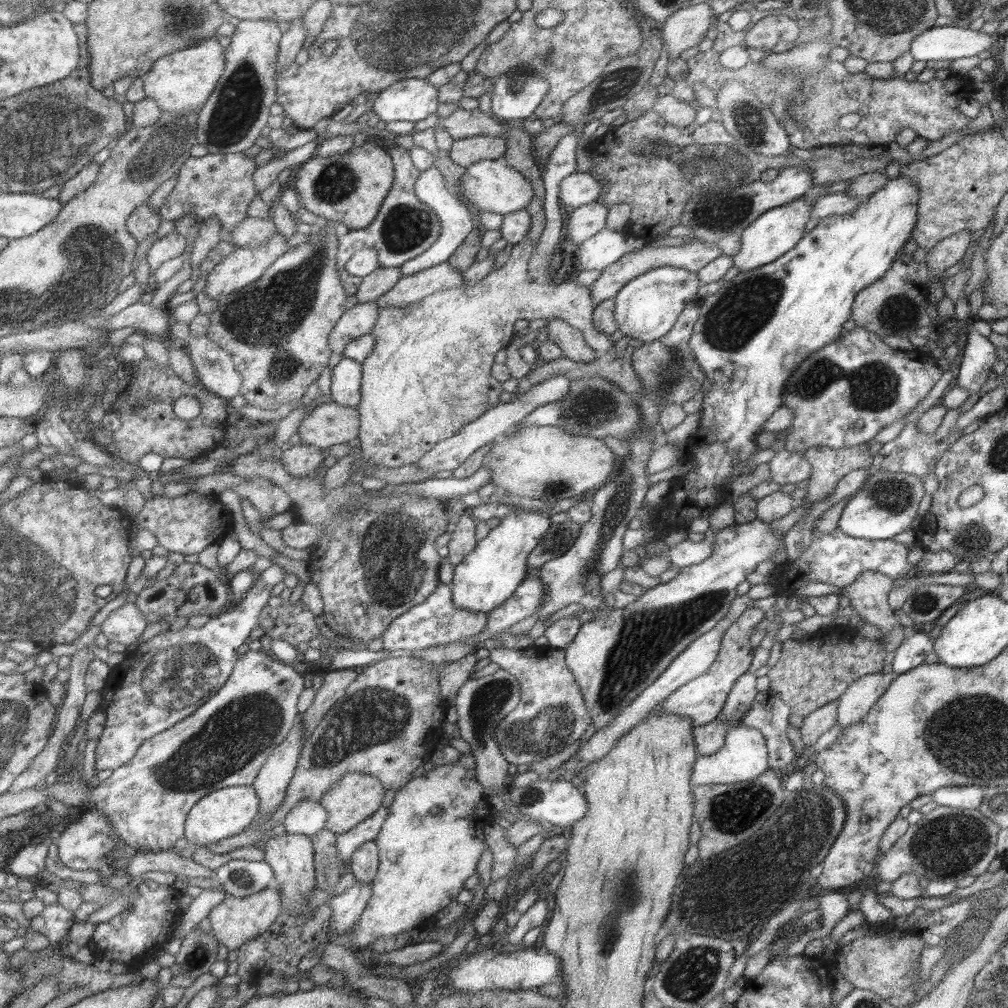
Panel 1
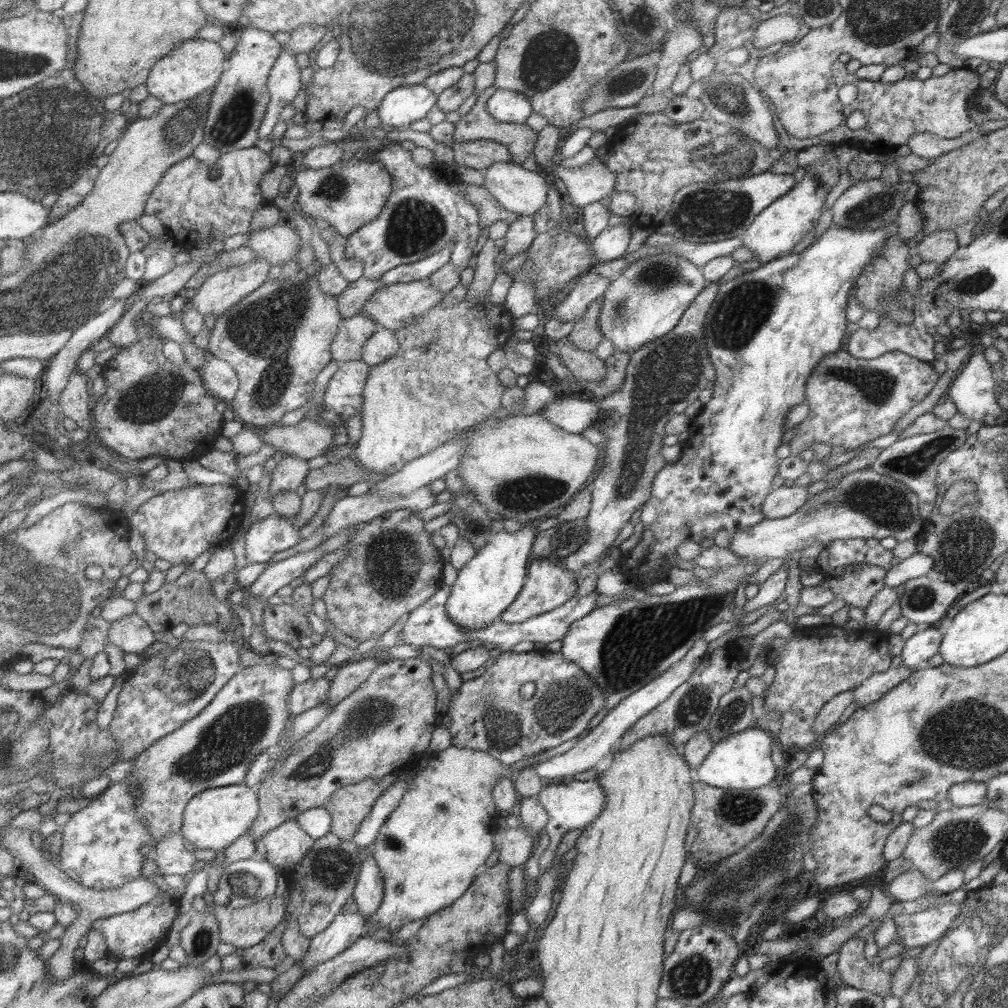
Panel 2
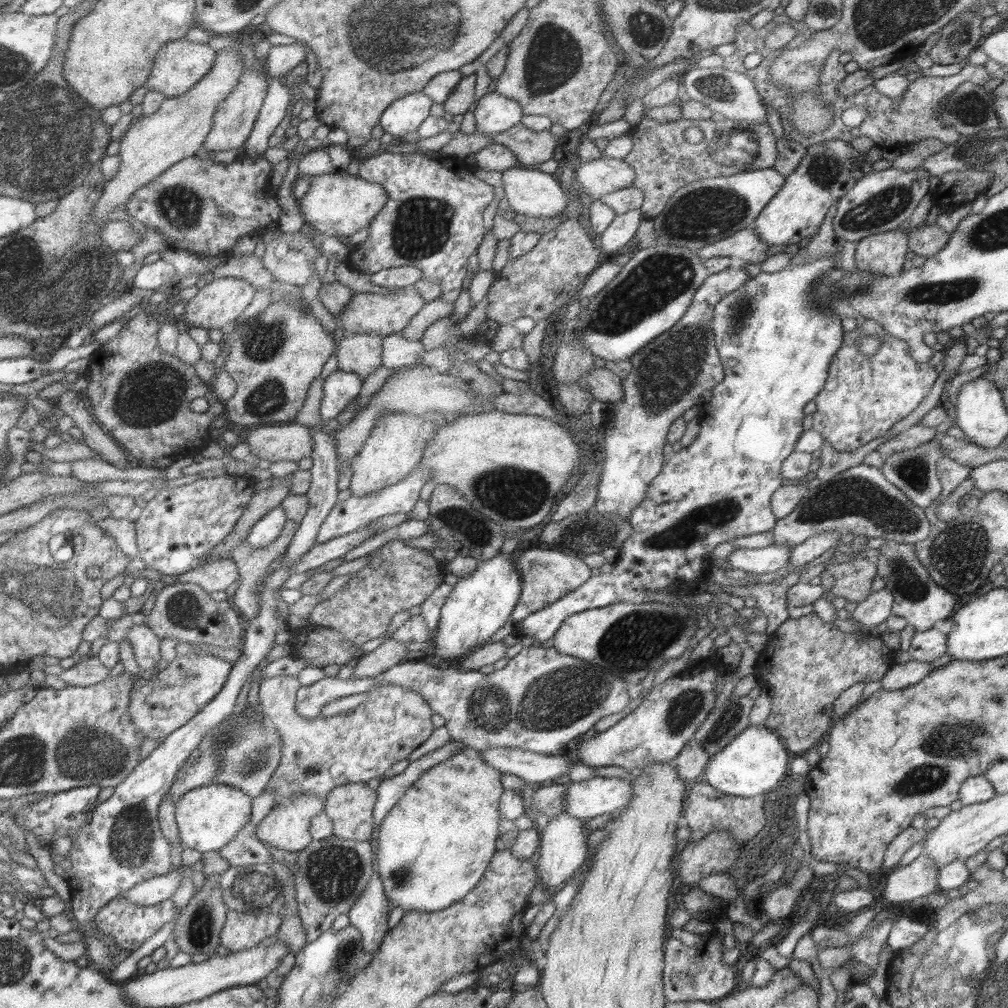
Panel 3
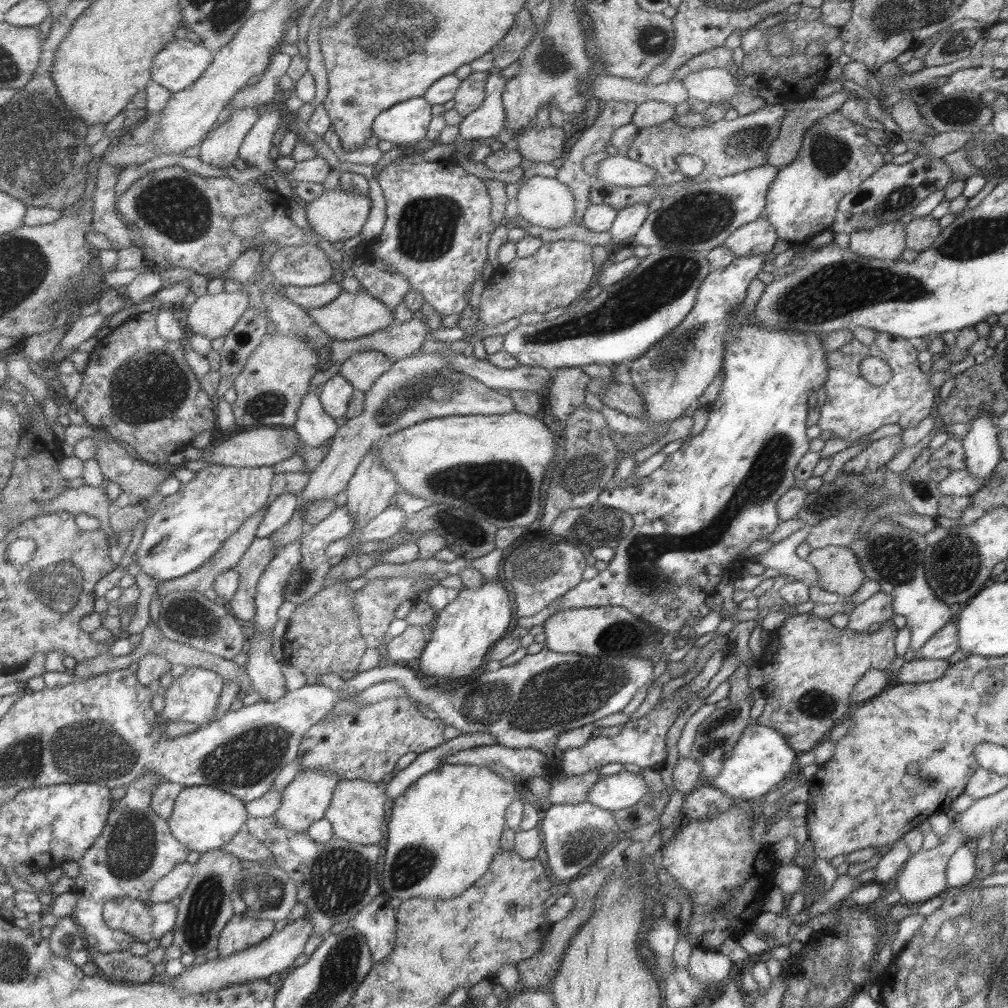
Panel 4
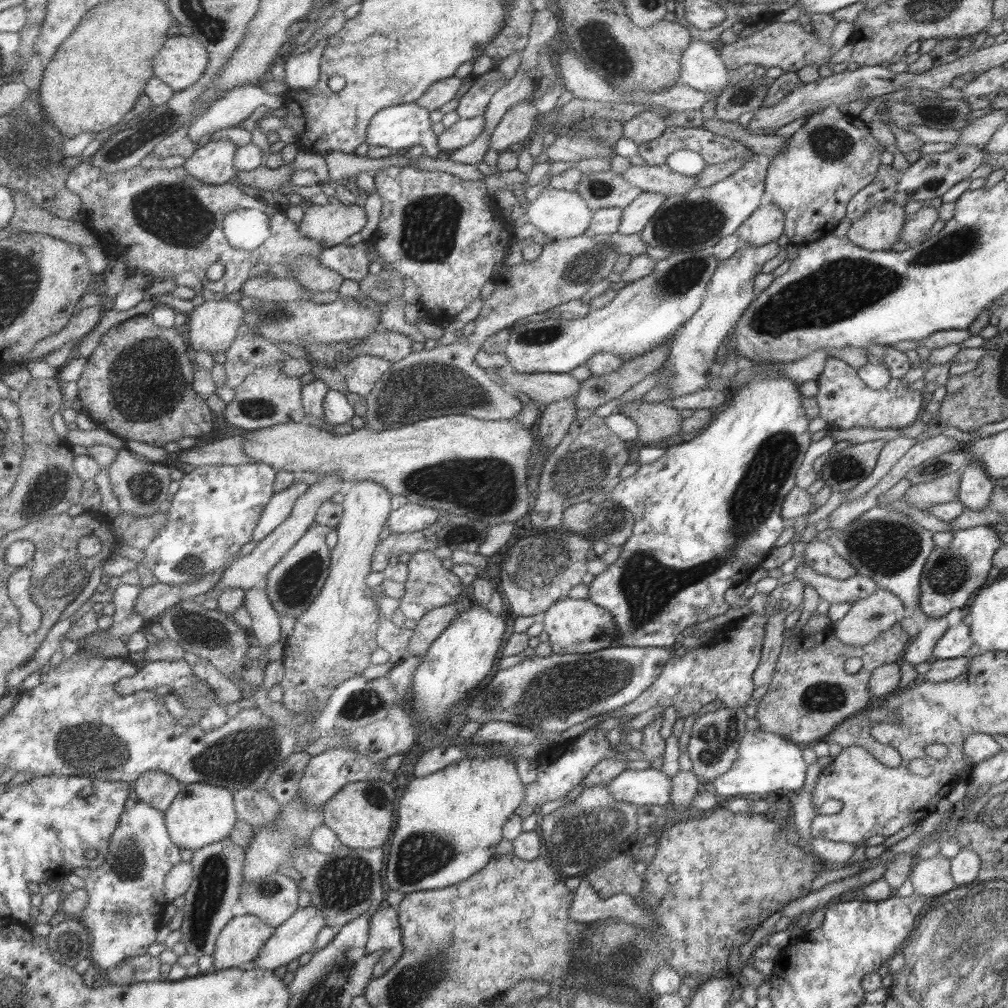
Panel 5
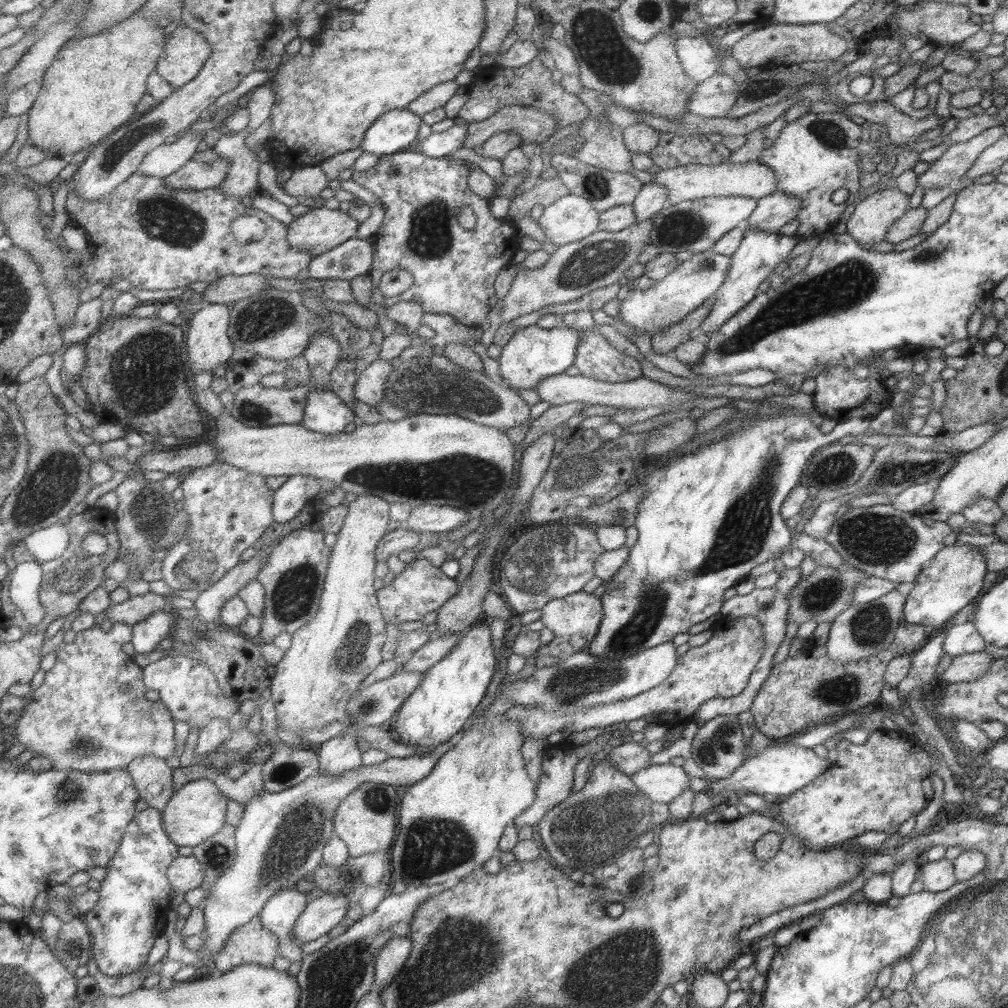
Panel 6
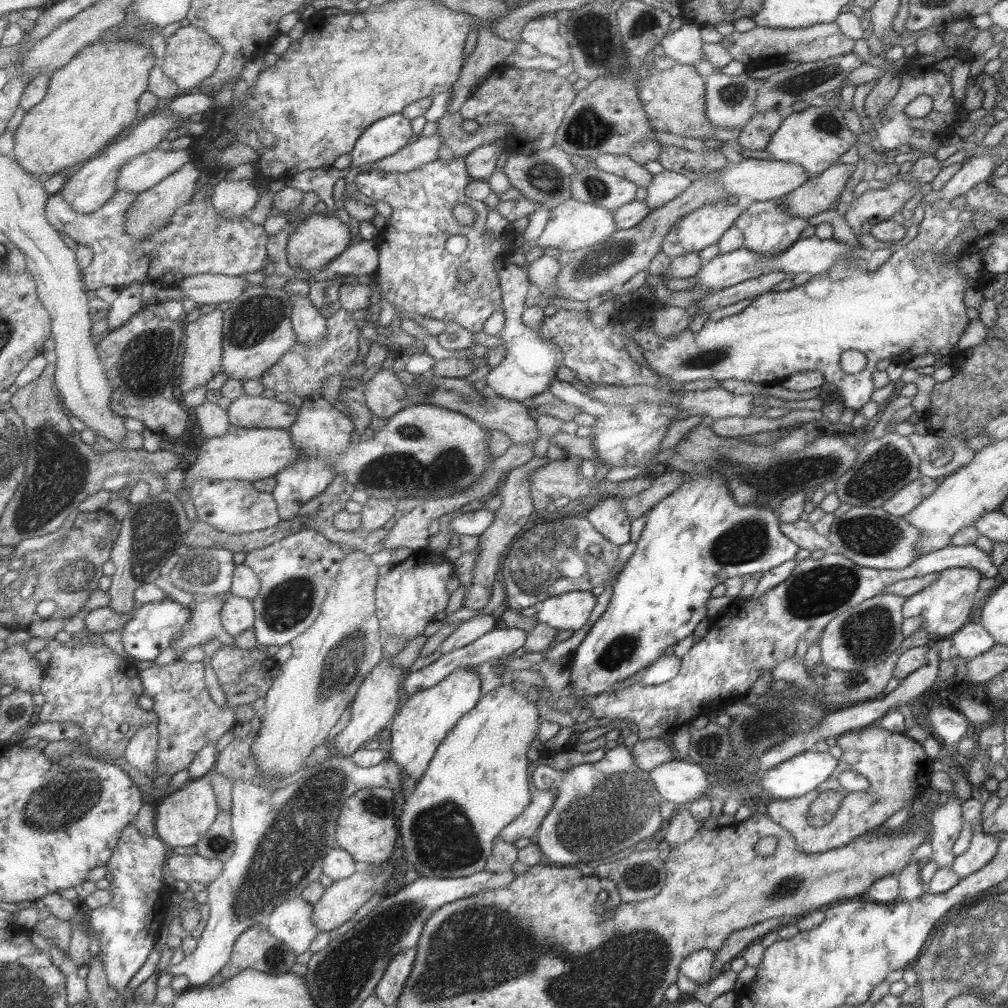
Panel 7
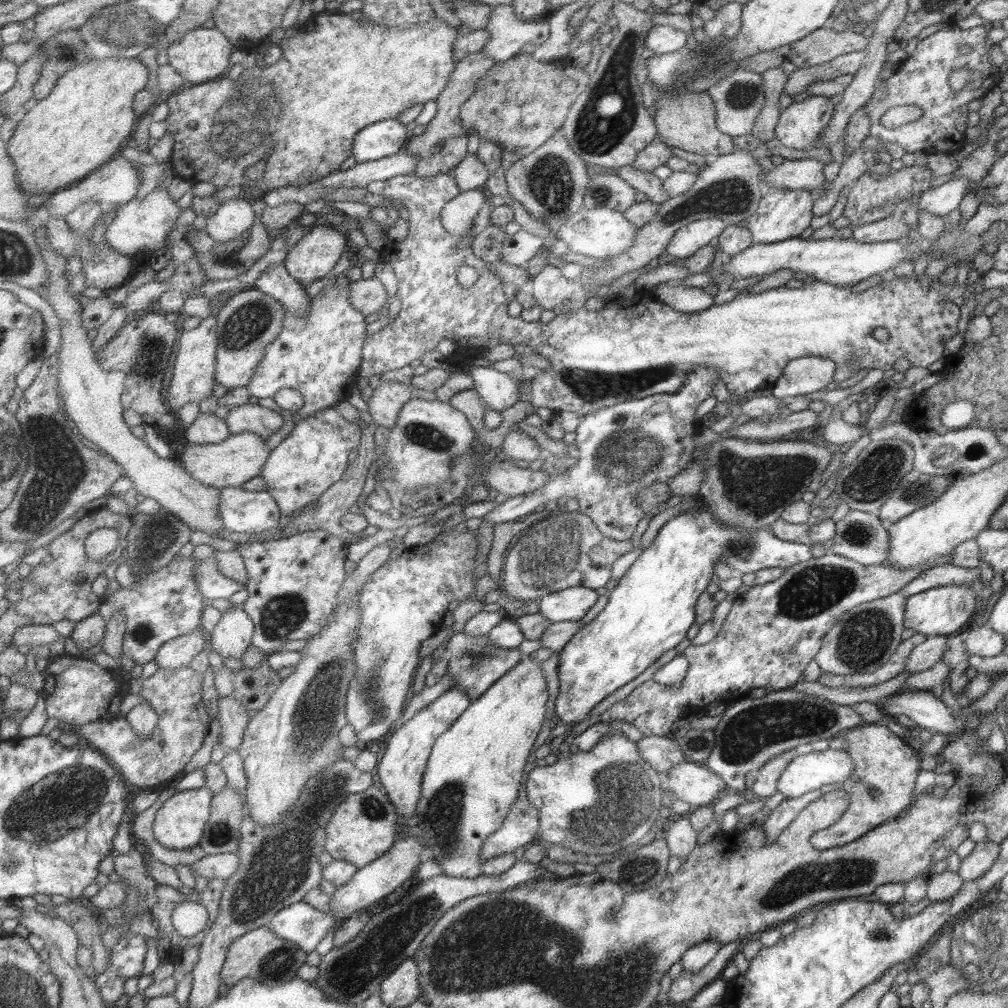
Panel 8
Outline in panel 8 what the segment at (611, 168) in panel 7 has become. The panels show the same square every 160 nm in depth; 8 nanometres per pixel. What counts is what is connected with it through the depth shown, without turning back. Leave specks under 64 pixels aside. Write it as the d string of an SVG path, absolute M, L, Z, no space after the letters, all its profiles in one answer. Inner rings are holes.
M627 164L615 169L617 176L620 176L630 188L643 193L649 201L659 205L669 200L661 186L662 180L652 172L639 172Z

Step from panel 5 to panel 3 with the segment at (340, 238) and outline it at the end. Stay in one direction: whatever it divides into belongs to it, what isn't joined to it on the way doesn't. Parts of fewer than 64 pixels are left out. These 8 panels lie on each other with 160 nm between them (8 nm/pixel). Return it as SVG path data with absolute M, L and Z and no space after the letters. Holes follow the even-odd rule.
M345 170L310 176L309 190L296 201L303 222L325 236L351 236L354 232L367 228L373 217L387 200L387 193L379 184L353 176Z

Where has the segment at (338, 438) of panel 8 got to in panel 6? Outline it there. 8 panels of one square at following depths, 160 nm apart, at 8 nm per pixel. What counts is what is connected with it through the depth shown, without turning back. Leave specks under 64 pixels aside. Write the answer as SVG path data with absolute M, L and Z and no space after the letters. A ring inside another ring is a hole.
M309 392L305 396L304 416L299 425L309 431L325 435L335 435L343 432L343 428L353 423L354 413L331 392ZM286 477L279 488L272 492L271 512L275 523L292 520L321 489L319 480L313 477Z

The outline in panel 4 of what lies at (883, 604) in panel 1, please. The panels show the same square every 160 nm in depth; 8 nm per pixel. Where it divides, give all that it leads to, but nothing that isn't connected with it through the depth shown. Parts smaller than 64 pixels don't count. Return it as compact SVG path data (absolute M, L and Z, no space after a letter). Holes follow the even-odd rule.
M827 545L811 549L805 559L818 572L819 586L829 592L837 593L840 598L848 597L855 592L866 579L855 555L843 545Z

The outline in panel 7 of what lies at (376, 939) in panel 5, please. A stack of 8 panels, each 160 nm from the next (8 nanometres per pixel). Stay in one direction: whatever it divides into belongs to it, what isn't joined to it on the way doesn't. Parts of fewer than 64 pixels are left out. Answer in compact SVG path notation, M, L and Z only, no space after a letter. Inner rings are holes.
M416 948L398 952L387 964L383 976L377 981L374 996L385 1006L395 1005L399 999L405 979L412 969Z

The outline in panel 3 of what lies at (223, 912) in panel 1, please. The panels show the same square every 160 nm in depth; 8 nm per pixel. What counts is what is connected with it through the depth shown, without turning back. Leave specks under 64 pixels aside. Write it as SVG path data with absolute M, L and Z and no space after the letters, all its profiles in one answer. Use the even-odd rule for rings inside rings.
M254 906L246 913L228 910L221 928L220 946L229 953L247 950L275 933L281 925L279 914L258 913Z

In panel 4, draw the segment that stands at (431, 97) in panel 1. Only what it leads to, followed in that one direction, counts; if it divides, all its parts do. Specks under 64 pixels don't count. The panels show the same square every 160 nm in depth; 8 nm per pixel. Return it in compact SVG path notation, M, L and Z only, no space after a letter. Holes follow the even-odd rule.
M421 96L398 102L375 116L371 125L372 135L376 136L378 140L387 140L394 145L416 144L418 149L423 145L430 145L431 143L425 143L427 127L432 117L429 109L430 104Z

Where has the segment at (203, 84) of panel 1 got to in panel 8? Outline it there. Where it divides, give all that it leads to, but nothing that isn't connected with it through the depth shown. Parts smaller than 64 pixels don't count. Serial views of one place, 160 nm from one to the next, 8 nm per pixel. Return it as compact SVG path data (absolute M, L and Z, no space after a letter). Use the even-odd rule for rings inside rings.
M199 27L188 30L181 39L175 41L173 45L167 48L167 64L171 65L181 78L184 78L186 84L201 84L215 79L225 74L231 66L229 56L231 56L233 48L225 37L215 27Z

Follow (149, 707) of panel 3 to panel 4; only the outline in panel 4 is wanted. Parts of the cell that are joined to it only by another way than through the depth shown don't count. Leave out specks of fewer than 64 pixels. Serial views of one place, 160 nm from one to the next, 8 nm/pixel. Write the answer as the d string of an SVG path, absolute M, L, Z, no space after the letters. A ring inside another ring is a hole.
M185 668L184 674L173 678L171 684L165 688L164 707L161 712L156 713L156 721L161 724L168 724L176 720L195 722L199 726L207 724L215 716L214 712L216 712L224 683L219 675L207 669Z

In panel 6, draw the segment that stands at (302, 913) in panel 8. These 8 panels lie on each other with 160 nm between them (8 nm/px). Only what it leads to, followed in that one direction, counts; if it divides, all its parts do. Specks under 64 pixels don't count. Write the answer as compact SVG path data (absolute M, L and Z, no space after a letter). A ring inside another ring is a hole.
M283 889L269 898L261 913L263 929L277 938L278 953L291 962L300 960L303 954L293 940L293 925L307 905L307 898L295 889Z

